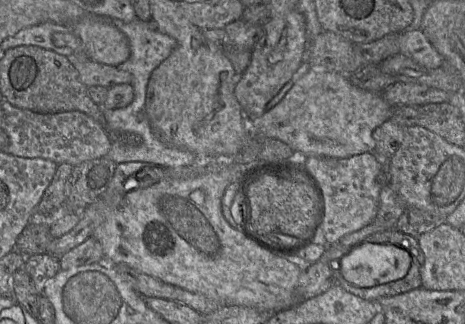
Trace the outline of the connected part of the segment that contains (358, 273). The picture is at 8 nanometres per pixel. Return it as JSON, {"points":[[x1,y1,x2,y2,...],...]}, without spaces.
{"points":[[364,242,353,247,337,263,346,283,371,288,402,280,411,266,411,256,395,245]]}

